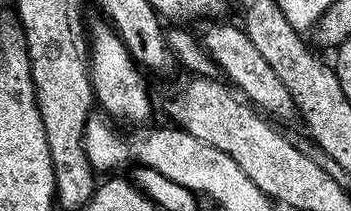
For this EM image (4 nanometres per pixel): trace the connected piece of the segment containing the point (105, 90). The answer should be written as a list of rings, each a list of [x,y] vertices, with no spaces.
[[[101,23],[101,25],[96,25],[93,27],[93,29],[91,26],[91,29],[90,29],[90,72],[92,75],[92,95],[93,95],[95,104],[99,106],[99,108],[101,105],[101,107],[105,109],[105,110],[104,109],[101,109],[101,110],[103,110],[103,112],[107,114],[109,118],[115,119],[117,122],[119,122],[118,120],[140,121],[136,123],[147,122],[144,120],[146,120],[147,117],[150,116],[152,113],[152,101],[150,98],[148,98],[148,85],[146,82],[144,82],[144,77],[143,77],[143,75],[145,76],[145,74],[142,72],[141,66],[137,64],[137,62],[132,60],[132,56],[131,54],[128,53],[126,46],[123,45],[122,39],[118,36],[118,34],[116,34],[115,30],[107,23]]]

